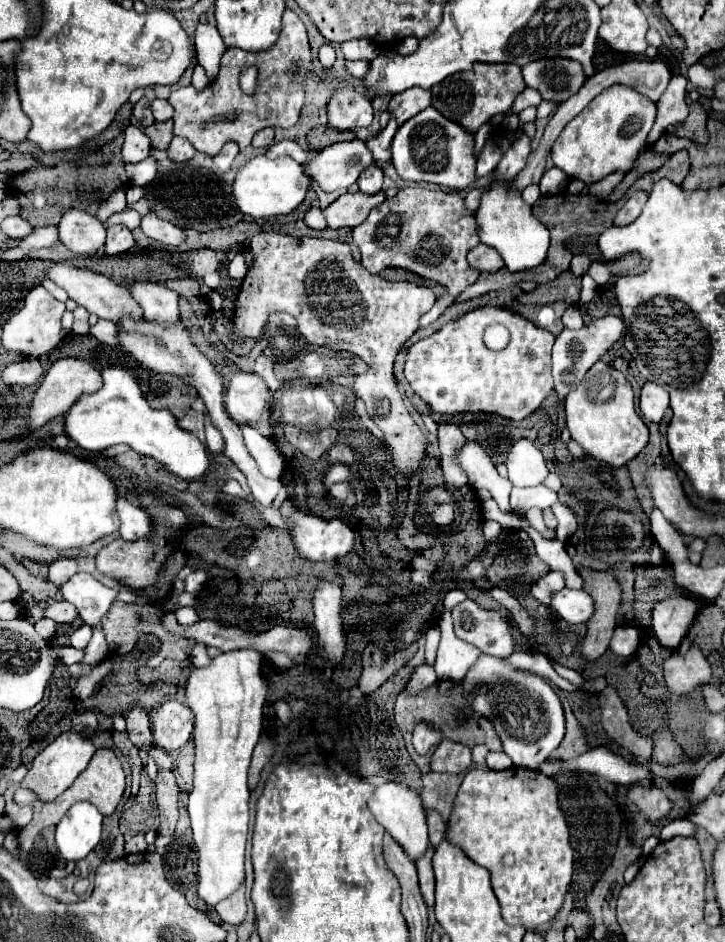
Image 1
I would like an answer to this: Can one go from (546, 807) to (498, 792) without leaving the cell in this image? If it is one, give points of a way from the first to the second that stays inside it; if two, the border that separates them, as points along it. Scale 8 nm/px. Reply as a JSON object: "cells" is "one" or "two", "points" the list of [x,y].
{"cells":"one","points":[[515,794]]}

